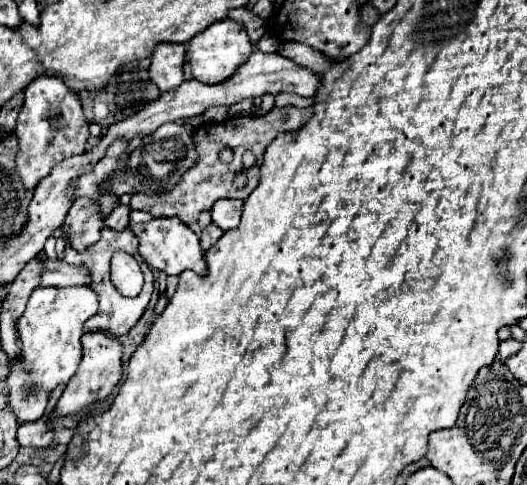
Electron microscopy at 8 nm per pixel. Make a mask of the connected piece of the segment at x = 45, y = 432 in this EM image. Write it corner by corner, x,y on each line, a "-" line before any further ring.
44,419
20,423
16,439
22,447
48,447
52,443
52,427

